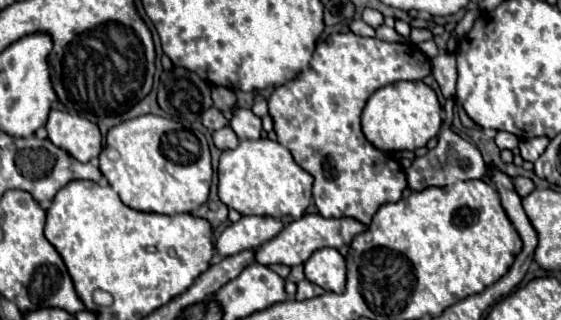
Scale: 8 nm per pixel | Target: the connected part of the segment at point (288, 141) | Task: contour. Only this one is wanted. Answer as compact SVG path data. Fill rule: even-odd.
M334 33L316 47L308 71L300 73L294 81L274 89L268 99L268 113L274 121L278 143L284 145L292 153L294 161L314 177L314 203L320 215L354 217L368 225L378 207L396 203L402 197L402 191L406 189L404 169L392 157L368 143L360 129L360 115L368 97L376 89L402 79L420 81L430 73L430 59L416 45L386 43L378 37L360 37L356 33Z

